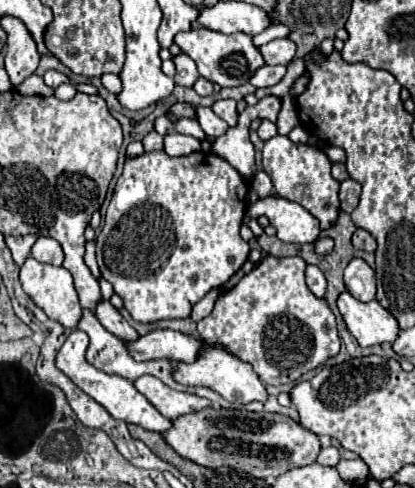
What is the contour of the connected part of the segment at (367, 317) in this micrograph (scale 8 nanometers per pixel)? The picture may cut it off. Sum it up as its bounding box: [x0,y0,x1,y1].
[336,292,398,346]

